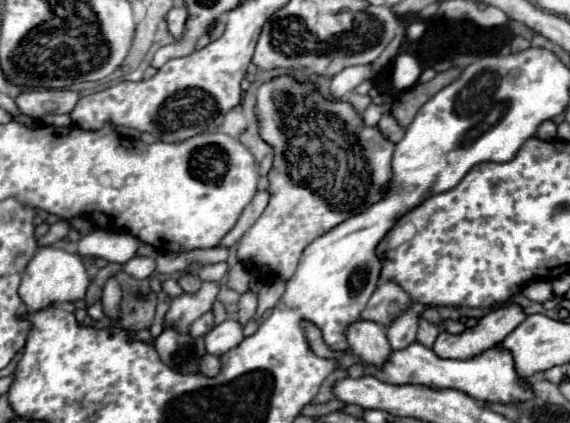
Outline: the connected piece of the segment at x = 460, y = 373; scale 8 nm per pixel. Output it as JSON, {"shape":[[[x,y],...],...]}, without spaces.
{"shape":[[[414,341],[402,351],[392,351],[382,367],[364,365],[364,375],[378,375],[378,379],[386,383],[398,383],[398,385],[412,383],[412,385],[426,385],[432,389],[456,389],[474,399],[492,401],[492,403],[524,401],[532,397],[530,385],[516,377],[512,357],[508,351],[500,349],[500,345],[494,345],[492,349],[472,359],[442,359],[434,355],[432,349],[422,347],[422,343]]]}

